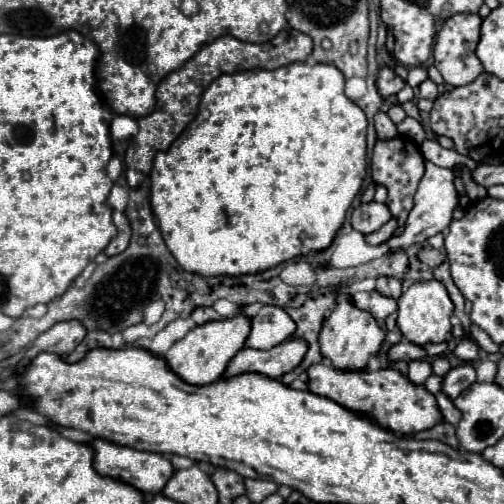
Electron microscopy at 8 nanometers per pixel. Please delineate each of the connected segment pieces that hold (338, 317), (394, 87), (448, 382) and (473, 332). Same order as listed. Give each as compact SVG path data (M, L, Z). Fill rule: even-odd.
M339 293L339 305L325 321L319 335L319 345L323 357L327 357L335 369L367 369L369 359L379 353L383 339L385 331L379 327L375 317L371 317L367 311L357 309L349 297Z
M383 67L379 69L379 77L377 77L377 89L381 93L381 97L389 97L399 93L405 87L405 81L401 77L395 75L395 71L391 67Z
M469 363L459 365L459 367L451 369L451 371L443 377L441 393L445 393L449 399L455 399L463 389L467 389L469 385L473 385L475 381L477 381L477 375L475 375L473 365L469 365Z
M472 325L470 327L470 336L471 338L476 341L479 345L480 349L484 350L488 353L498 353L500 351L500 347L495 344L492 339L476 325Z

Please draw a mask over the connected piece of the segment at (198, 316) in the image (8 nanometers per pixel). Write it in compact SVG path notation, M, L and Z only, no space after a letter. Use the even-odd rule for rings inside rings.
M199 307L199 309L193 311L191 319L195 319L197 325L203 325L203 323L209 323L209 321L219 321L223 317L213 307Z

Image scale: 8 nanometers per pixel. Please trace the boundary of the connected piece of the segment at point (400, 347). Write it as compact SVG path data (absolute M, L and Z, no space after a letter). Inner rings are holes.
M405 339L389 349L389 359L393 359L393 361L415 361L415 359L425 359L425 357L427 357L427 353L423 347L409 343Z

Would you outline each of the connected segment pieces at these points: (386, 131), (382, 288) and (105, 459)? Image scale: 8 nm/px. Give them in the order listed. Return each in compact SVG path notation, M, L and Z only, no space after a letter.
M381 111L375 115L375 129L377 129L377 137L383 139L383 141L399 135L395 123L393 123L385 113L381 113Z
M379 277L375 291L383 293L383 297L399 299L401 297L401 281L395 277Z
M93 439L89 443L95 451L95 457L93 457L93 467L99 475L103 477L111 477L115 481L123 481L143 493L159 493L165 483L169 481L169 477L173 475L173 465L171 461L167 461L163 455L159 453L147 453L147 451L137 451L137 449L131 449L131 447L123 447L123 445L115 445L115 443L109 443L109 441L103 441L103 439Z

